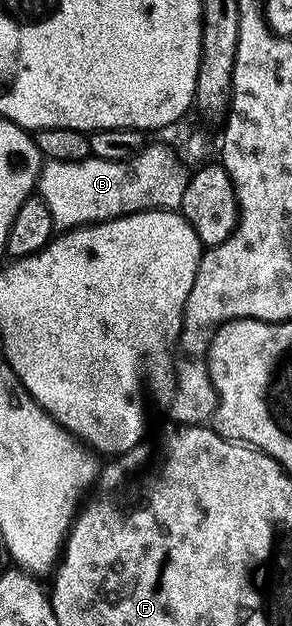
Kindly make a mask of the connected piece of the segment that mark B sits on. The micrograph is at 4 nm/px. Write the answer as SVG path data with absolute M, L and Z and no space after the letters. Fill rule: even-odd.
M162 143L143 146L142 150L124 161L81 159L60 161L48 159L38 174L36 191L52 212L55 228L73 229L88 223L102 223L138 211L172 211L181 208L184 185L190 171L177 150Z

